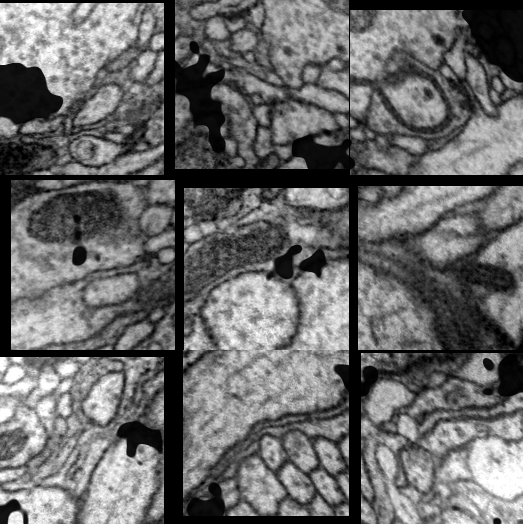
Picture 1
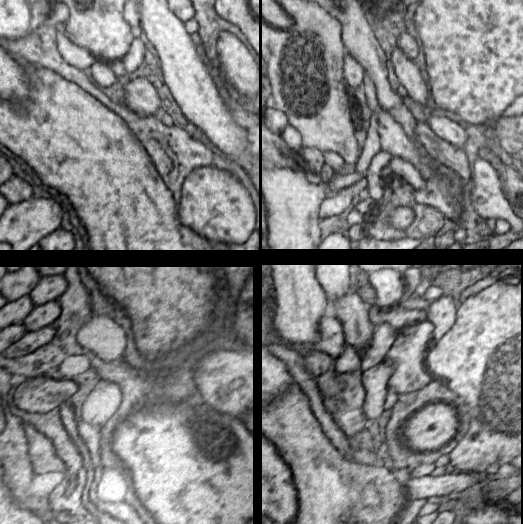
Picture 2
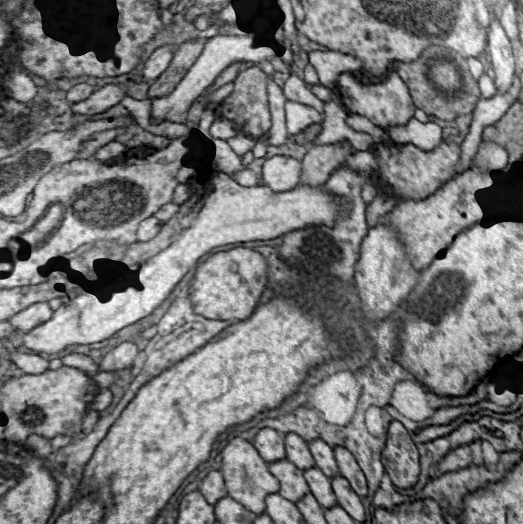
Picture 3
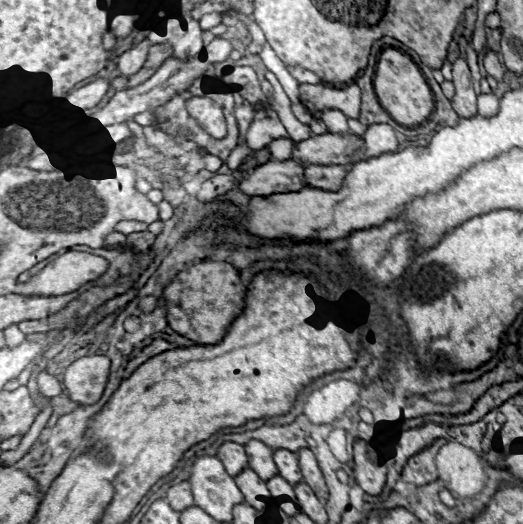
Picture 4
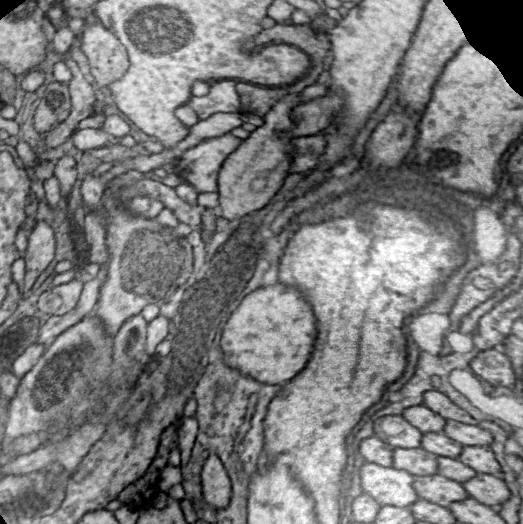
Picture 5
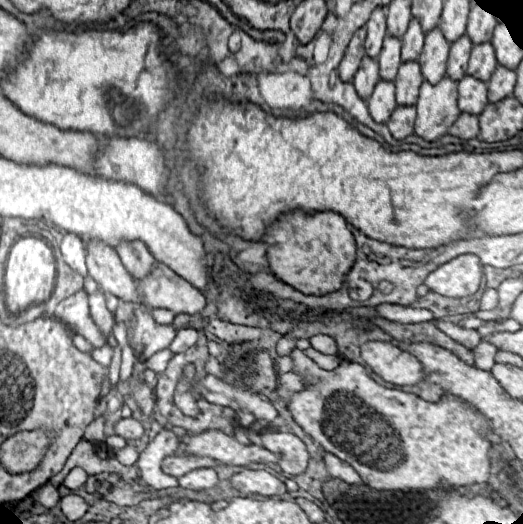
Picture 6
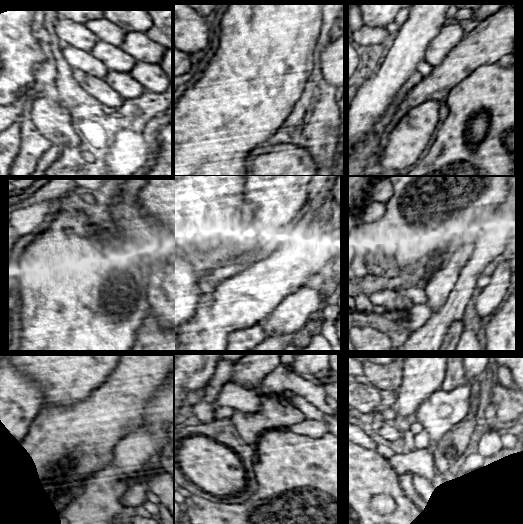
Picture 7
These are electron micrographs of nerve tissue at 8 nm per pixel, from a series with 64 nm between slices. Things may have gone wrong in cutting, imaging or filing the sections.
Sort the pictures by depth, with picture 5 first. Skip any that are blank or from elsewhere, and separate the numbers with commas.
5, 1, 6, 4, 7, 2, 3

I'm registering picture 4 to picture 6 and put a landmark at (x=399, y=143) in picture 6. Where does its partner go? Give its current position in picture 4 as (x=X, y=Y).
(x=219, y=438)

